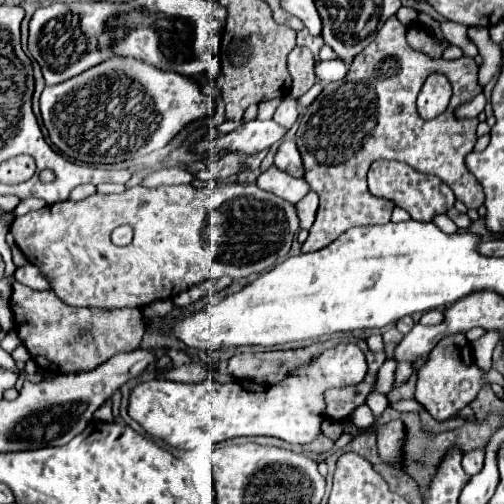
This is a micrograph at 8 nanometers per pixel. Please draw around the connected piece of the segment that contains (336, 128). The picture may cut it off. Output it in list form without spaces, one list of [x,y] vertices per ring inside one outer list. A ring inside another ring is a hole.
[[[395,16],[383,24],[373,44],[357,54],[347,76],[341,82],[327,84],[301,118],[295,142],[307,166],[305,180],[319,196],[317,218],[309,230],[309,238],[301,246],[303,252],[325,248],[353,226],[375,226],[391,220],[393,202],[377,202],[367,190],[367,170],[379,158],[401,160],[419,172],[439,176],[467,208],[479,208],[483,204],[483,188],[465,166],[465,156],[477,142],[475,128],[479,120],[459,120],[455,116],[457,106],[481,94],[477,68],[475,60],[467,56],[443,60],[413,50],[405,40],[405,26]],[[433,72],[449,72],[453,98],[445,114],[433,120],[421,120],[415,108],[419,88],[423,86],[419,78]],[[347,170],[355,170],[355,174],[349,178]]]

